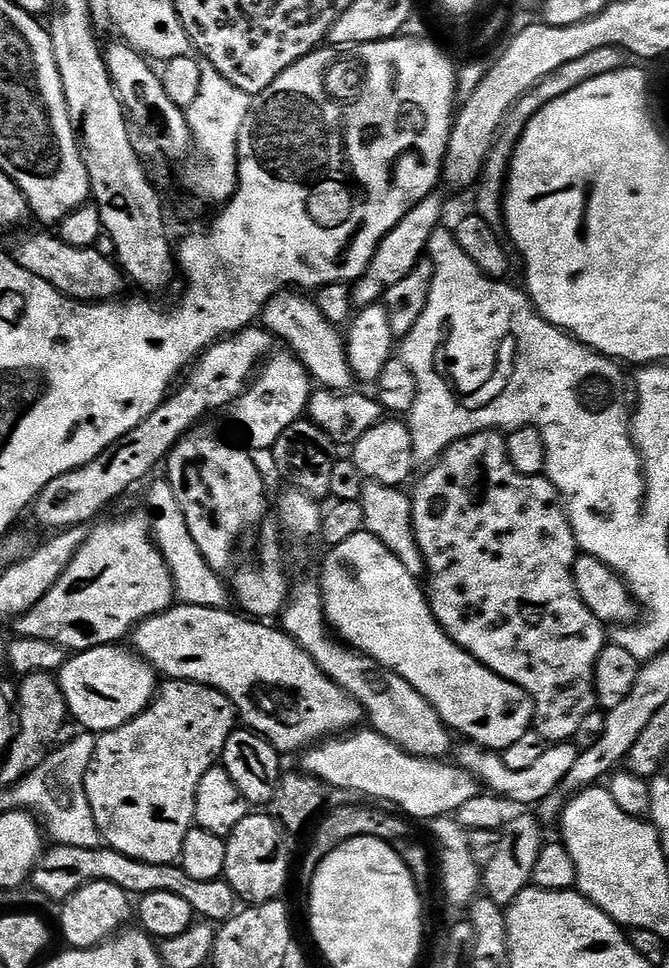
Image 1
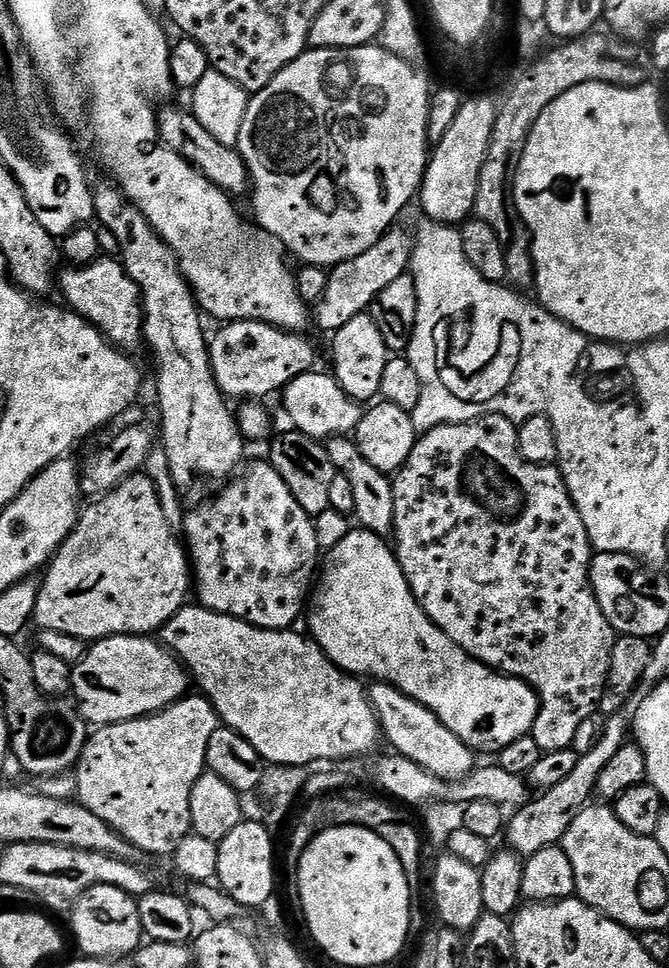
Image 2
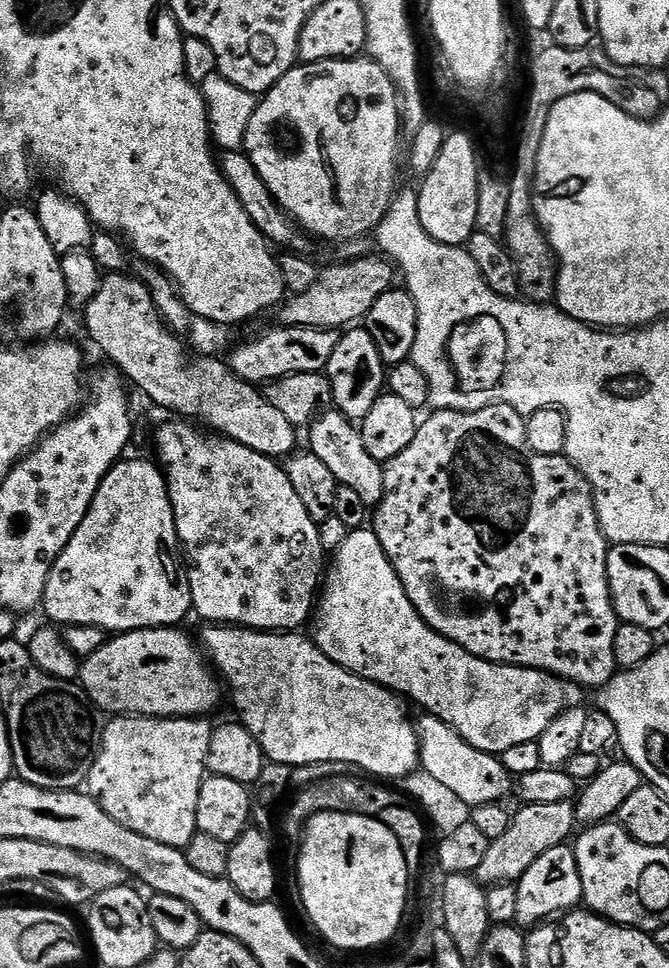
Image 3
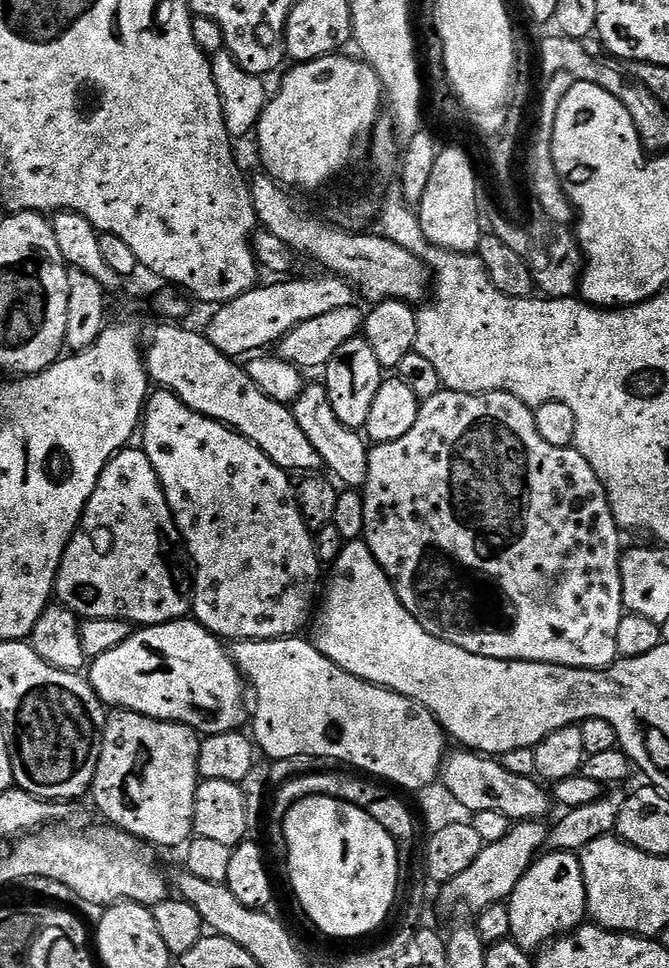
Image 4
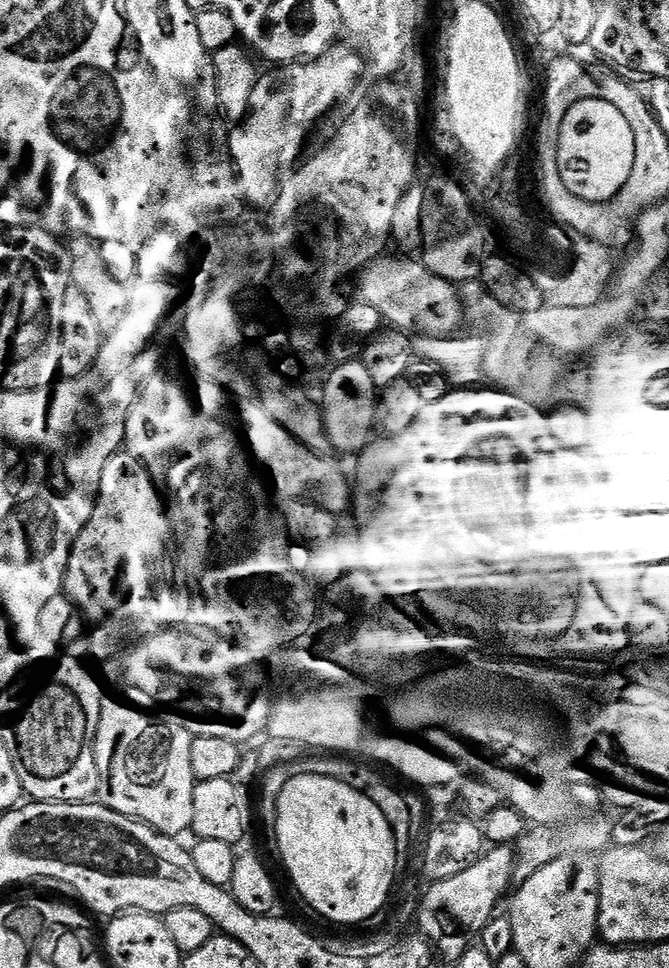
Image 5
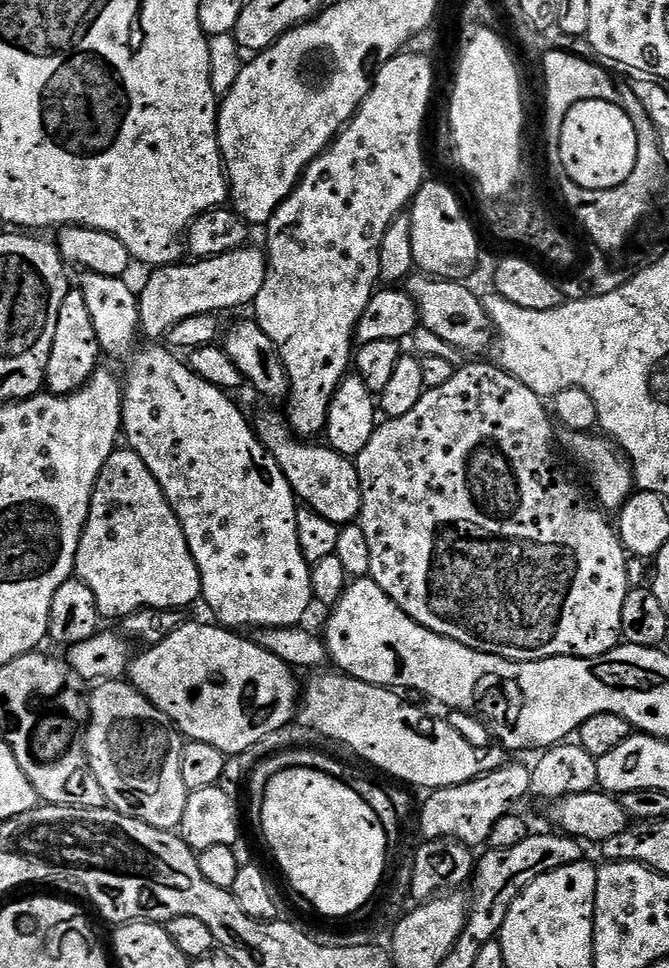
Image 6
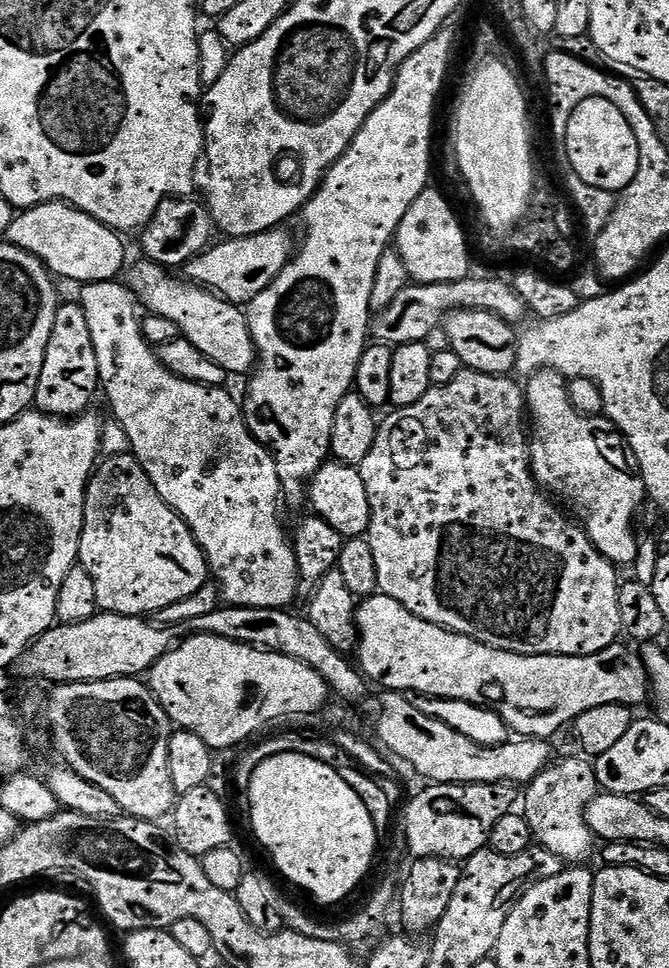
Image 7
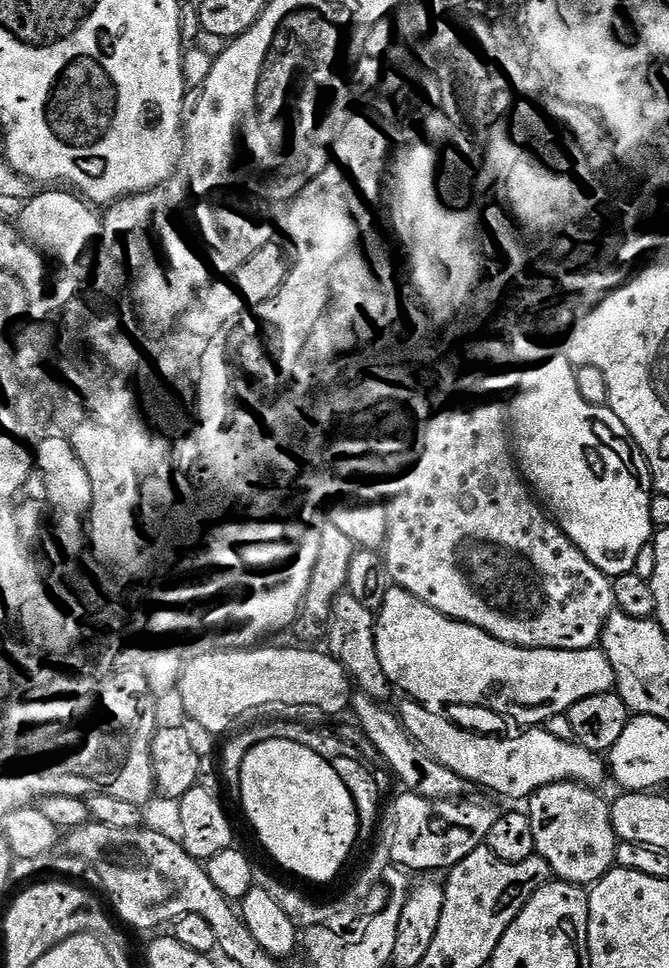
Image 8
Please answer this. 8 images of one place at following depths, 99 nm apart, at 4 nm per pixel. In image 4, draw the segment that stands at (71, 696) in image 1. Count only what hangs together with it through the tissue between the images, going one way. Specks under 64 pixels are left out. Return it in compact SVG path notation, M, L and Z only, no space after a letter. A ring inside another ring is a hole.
M181 618L171 620L165 624L150 624L140 626L135 629L128 637L124 639L118 646L114 646L112 650L106 650L101 656L95 657L87 665L86 679L92 688L98 694L98 698L109 709L120 709L126 712L137 712L143 716L149 716L155 720L172 720L176 724L185 724L196 729L200 734L211 734L213 732L235 732L245 727L246 721L249 719L250 712L244 708L244 696L246 700L246 684L242 679L240 671L236 669L236 663L232 661L229 649L222 643L221 637L213 636L208 629L201 626L195 618Z

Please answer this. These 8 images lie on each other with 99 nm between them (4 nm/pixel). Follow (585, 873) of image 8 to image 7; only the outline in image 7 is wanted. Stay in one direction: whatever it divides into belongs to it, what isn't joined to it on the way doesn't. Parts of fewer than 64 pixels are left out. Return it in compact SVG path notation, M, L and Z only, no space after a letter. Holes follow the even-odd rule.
M568 756L565 760L549 763L522 792L522 815L526 822L530 822L533 841L550 850L550 854L558 854L558 858L568 866L587 865L592 851L598 848L596 835L586 822L586 810L601 791L601 786L596 777L595 763L580 756Z

